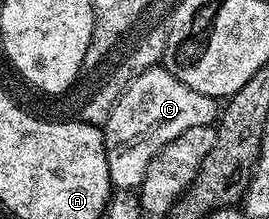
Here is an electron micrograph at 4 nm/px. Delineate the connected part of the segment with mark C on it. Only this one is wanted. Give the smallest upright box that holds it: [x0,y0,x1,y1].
[102,64,217,191]

